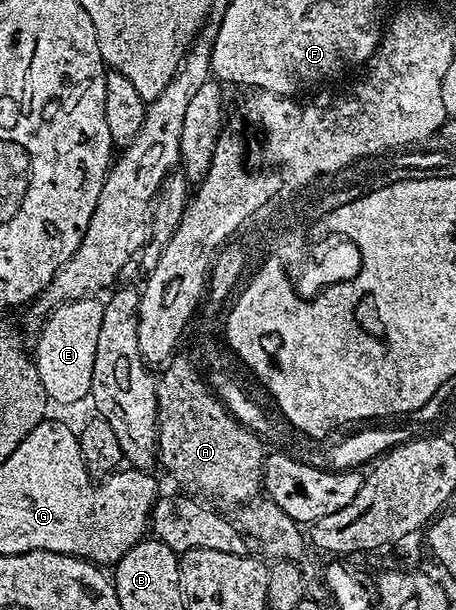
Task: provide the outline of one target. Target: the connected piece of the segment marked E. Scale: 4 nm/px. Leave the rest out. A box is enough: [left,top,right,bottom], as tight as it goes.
[34,296,105,402]

